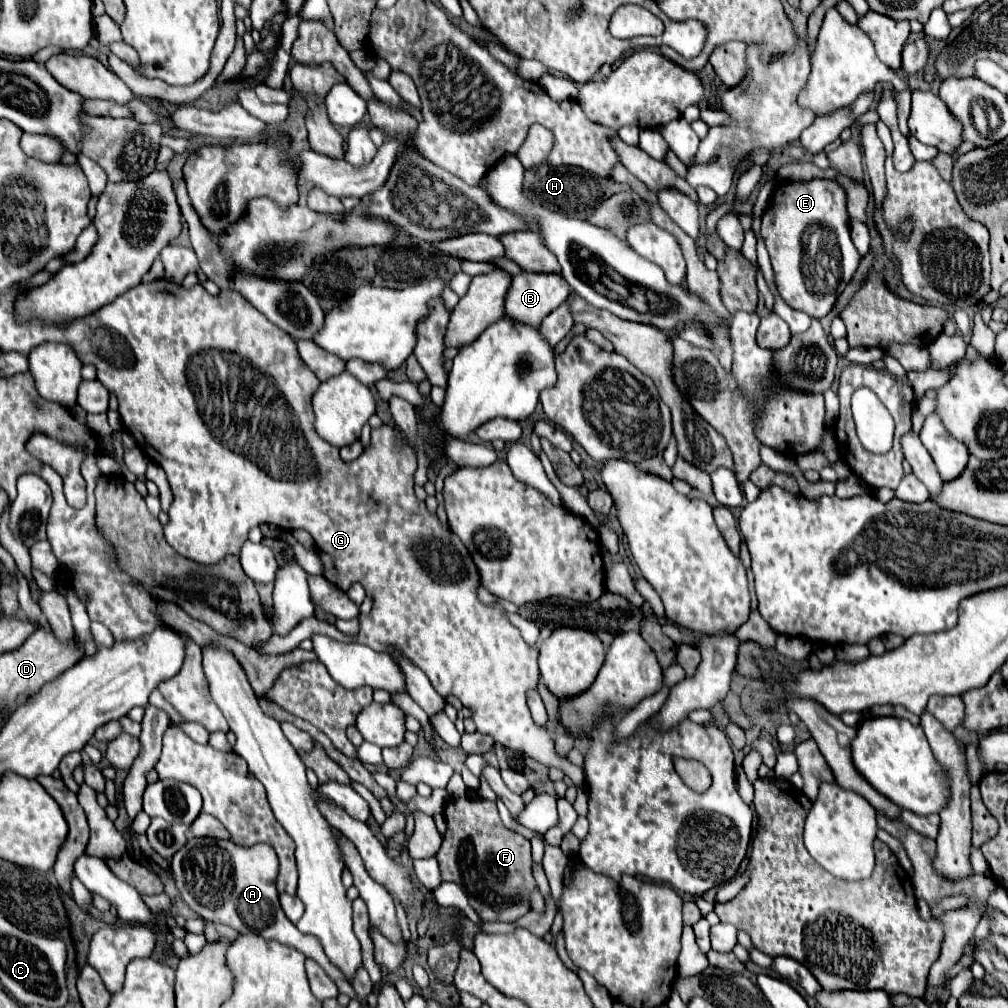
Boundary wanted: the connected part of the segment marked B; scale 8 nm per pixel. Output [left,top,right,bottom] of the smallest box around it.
[504,272,570,328]

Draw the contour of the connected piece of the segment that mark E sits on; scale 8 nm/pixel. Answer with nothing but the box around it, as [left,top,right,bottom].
[762,178,860,318]

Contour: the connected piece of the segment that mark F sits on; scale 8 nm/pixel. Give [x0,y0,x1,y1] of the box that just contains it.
[436,798,536,922]

